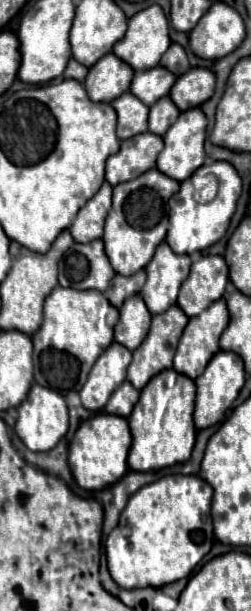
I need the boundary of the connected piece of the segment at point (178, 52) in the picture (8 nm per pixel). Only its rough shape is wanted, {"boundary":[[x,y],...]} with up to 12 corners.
{"boundary":[[171,44],[161,66],[175,76],[191,68],[185,50]]}

